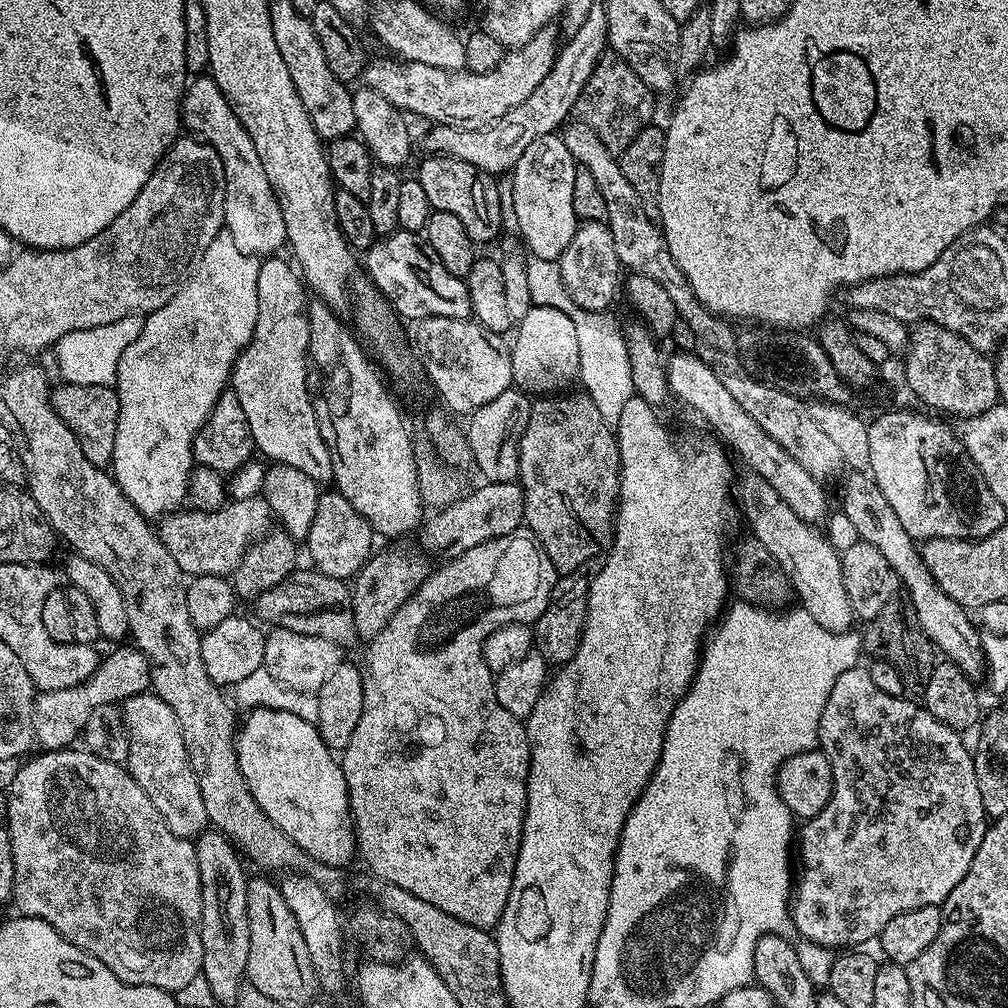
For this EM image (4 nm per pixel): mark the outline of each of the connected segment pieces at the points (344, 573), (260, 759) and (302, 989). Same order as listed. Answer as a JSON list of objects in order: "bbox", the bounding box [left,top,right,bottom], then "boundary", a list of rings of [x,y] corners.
[{"bbox":[306,490,374,582],"boundary":[[[335,490],[321,491],[314,520],[310,523],[310,530],[306,539],[308,556],[312,559],[311,567],[315,571],[326,574],[330,578],[348,582],[364,567],[366,561],[374,554],[372,540],[374,533],[370,522],[342,498],[342,494]]]},{"bbox":[236,706,357,869],"boundary":[[[259,706],[251,709],[253,712],[248,717],[243,717],[242,723],[239,725],[236,734],[236,757],[238,758],[238,766],[242,770],[242,778],[246,782],[246,786],[250,790],[250,794],[254,794],[254,802],[258,802],[258,806],[262,806],[262,810],[266,814],[266,818],[270,818],[270,822],[274,822],[282,830],[282,834],[286,834],[295,844],[297,844],[307,856],[313,856],[319,864],[325,864],[331,868],[343,869],[344,864],[348,864],[357,855],[356,847],[356,826],[352,822],[352,811],[350,810],[350,798],[348,797],[348,787],[346,786],[346,778],[344,771],[340,769],[339,759],[325,746],[320,737],[320,731],[316,729],[315,723],[306,718],[298,718],[298,714],[290,714],[286,710],[278,710],[277,708],[261,708]]]},{"bbox":[246,879,318,1006],"boundary":[[[249,879],[246,910],[250,926],[247,983],[279,1006],[311,1005],[316,996],[315,992],[318,992],[318,985],[314,966],[310,962],[310,950],[306,950],[306,938],[302,938],[302,930],[290,906],[286,906],[286,898],[282,898],[279,887],[266,880]]]}]

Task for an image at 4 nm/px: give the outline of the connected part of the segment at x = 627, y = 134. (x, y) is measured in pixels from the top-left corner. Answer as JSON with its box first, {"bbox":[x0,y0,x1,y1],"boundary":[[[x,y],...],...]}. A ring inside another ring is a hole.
{"bbox":[578,54,657,154],"boundary":[[[605,54],[594,66],[594,74],[586,82],[580,95],[578,116],[598,134],[602,146],[619,154],[634,142],[643,128],[653,123],[657,93],[640,77],[639,71],[629,61],[615,54]]]}

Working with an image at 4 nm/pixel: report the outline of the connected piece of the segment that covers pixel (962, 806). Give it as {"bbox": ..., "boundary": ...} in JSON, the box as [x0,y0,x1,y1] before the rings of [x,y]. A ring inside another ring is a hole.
{"bbox":[790,666,990,950],"boundary":[[[857,666],[846,670],[846,674],[838,677],[838,682],[834,682],[834,690],[830,690],[830,698],[826,698],[826,706],[822,709],[822,718],[818,722],[818,748],[819,751],[826,754],[826,758],[830,762],[830,770],[834,774],[834,790],[830,802],[826,802],[826,806],[818,814],[814,814],[808,820],[803,821],[798,828],[798,852],[800,848],[800,868],[798,864],[798,875],[794,880],[794,891],[790,901],[790,920],[798,931],[804,935],[803,939],[810,944],[817,944],[829,950],[852,950],[857,946],[864,946],[867,940],[875,941],[879,937],[880,932],[886,926],[886,922],[890,922],[890,918],[898,918],[898,914],[902,914],[906,910],[914,910],[918,906],[940,906],[943,905],[944,899],[950,894],[950,890],[954,890],[954,886],[958,886],[958,882],[962,882],[962,878],[966,878],[966,874],[970,870],[970,862],[974,862],[974,854],[978,854],[978,846],[982,846],[984,835],[990,823],[990,817],[986,814],[986,810],[982,806],[982,790],[978,790],[978,774],[974,774],[974,762],[972,761],[972,752],[964,745],[964,740],[957,729],[946,726],[942,722],[938,722],[938,718],[934,718],[934,714],[930,714],[924,709],[923,703],[917,702],[915,699],[909,698],[907,695],[895,696],[894,694],[886,694],[883,690],[878,690],[878,686],[874,686],[874,678],[870,678],[867,667]]]}

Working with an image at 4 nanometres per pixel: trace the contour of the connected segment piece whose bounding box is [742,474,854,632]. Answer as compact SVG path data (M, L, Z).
M748 474L744 480L744 508L742 504L742 512L743 515L744 512L748 515L748 524L752 527L749 528L751 535L756 536L758 542L762 542L762 546L766 546L766 550L770 550L770 554L774 554L778 566L782 566L786 578L792 584L799 607L804 608L806 614L810 614L810 618L814 618L814 622L818 622L818 626L826 626L826 630L831 632L849 631L853 627L854 617L850 610L850 598L846 595L846 586L842 586L840 553L827 540L827 537L821 533L819 536L816 533L819 531L813 525L798 518L798 514L794 514L794 510L790 510L790 506L782 500L778 490L774 490L774 486L770 482L755 474Z

